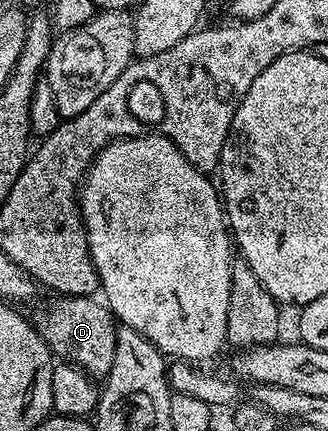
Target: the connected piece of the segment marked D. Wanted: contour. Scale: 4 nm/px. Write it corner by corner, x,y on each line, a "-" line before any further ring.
60,295
50,298
36,309
35,315
33,314
33,326
42,339
46,341
52,356
78,367
88,376
96,377
95,375
99,375
99,377
105,377
113,365
115,333
117,330
117,320
112,315
110,307
107,306
106,302
86,295

